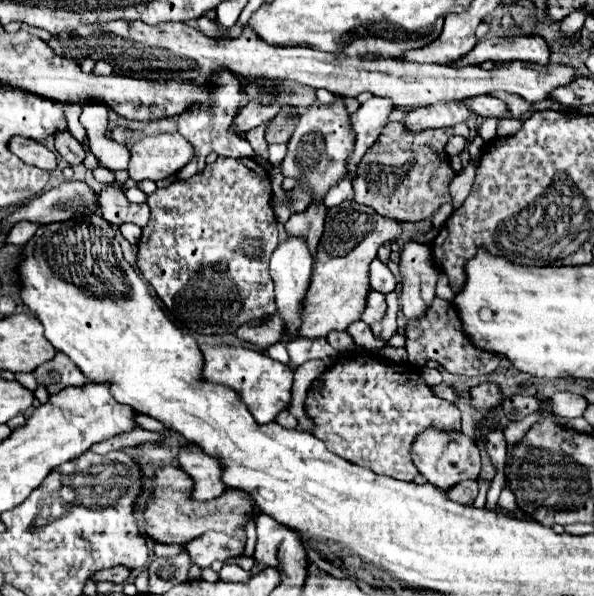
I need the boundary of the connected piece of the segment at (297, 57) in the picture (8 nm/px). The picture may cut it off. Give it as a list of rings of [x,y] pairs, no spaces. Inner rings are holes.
[[[115,20],[99,26],[83,26],[77,36],[53,37],[47,44],[57,55],[67,56],[77,64],[81,64],[85,58],[103,58],[113,66],[115,74],[135,74],[145,76],[149,80],[205,80],[215,68],[225,66],[243,78],[277,78],[291,84],[325,88],[337,96],[357,96],[361,92],[371,92],[373,96],[391,98],[393,104],[401,108],[433,106],[449,100],[465,100],[479,94],[491,94],[497,90],[517,94],[533,104],[547,98],[557,86],[567,86],[575,78],[571,66],[551,64],[537,66],[525,62],[505,62],[499,68],[495,66],[493,70],[483,70],[479,66],[453,68],[439,64],[413,64],[389,58],[339,58],[337,54],[327,54],[311,48],[271,46],[247,28],[233,42],[213,42],[199,30],[179,22],[163,22],[149,26],[145,22]]]

